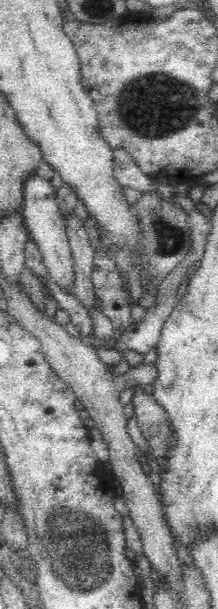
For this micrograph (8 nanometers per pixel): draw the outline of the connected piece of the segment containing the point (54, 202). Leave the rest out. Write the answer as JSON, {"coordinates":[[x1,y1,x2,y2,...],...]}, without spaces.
{"coordinates":[[35,175,25,182,21,215,29,237,35,240,41,252,42,262,50,279,53,279,63,291,75,294,75,286,73,286,75,285,75,268,73,268,73,256,71,256,66,234,66,225,59,208,59,194,49,181]]}

